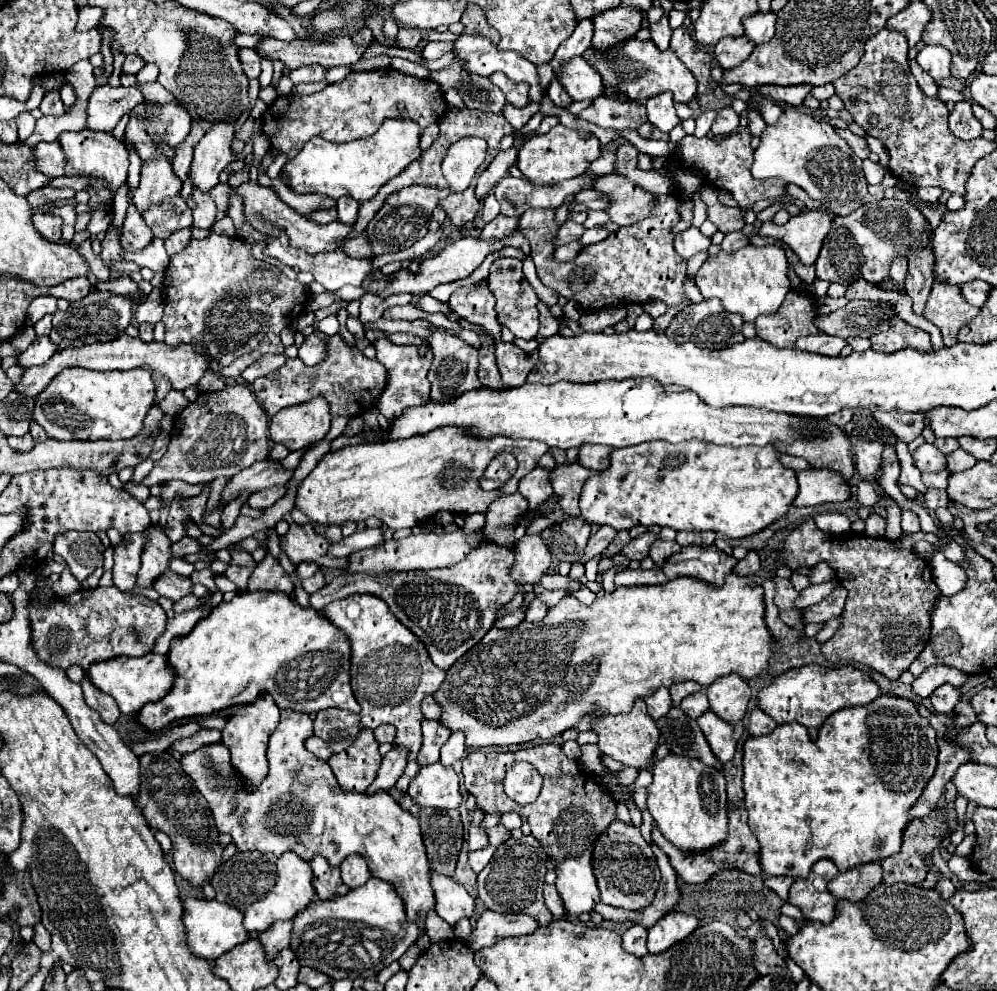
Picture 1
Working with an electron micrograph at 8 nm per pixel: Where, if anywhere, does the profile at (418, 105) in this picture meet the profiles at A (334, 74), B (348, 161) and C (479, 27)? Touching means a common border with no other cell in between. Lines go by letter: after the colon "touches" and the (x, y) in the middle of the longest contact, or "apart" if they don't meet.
A: touches (341, 79)
B: touches (358, 138)
C: apart

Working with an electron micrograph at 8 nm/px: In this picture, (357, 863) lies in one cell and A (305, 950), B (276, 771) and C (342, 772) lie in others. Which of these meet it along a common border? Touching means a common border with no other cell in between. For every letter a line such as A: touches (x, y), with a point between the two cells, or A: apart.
A: touches (362, 884)
B: touches (362, 857)
C: apart

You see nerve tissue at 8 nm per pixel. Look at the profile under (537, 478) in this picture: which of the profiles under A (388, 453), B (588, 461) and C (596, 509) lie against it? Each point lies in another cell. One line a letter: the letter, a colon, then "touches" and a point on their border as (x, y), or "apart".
A: touches (524, 476)
B: apart
C: apart

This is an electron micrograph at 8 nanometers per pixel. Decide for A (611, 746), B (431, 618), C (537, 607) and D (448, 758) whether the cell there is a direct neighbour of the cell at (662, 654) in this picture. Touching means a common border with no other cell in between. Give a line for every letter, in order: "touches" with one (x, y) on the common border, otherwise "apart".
A: touches (619, 713)
B: touches (470, 648)
C: touches (540, 618)
D: touches (464, 737)

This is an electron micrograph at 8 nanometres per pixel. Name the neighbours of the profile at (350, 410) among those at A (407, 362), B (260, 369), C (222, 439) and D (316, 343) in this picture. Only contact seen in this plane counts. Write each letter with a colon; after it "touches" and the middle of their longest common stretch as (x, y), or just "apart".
A: touches (386, 379)
B: touches (269, 373)
C: touches (259, 401)
D: touches (316, 362)

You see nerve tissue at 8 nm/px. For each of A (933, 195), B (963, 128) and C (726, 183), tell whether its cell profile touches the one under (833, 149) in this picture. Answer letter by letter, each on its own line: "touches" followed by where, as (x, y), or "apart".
A: apart
B: apart
C: touches (762, 179)

